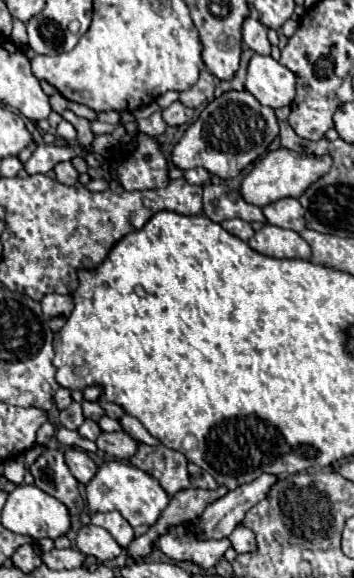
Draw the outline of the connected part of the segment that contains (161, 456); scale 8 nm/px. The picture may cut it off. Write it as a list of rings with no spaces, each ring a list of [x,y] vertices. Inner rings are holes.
[[[138,442],[136,454],[128,460],[132,466],[152,474],[160,486],[166,490],[168,496],[176,494],[178,490],[190,488],[190,476],[188,476],[188,460],[182,452],[170,450],[162,444],[148,446]]]

